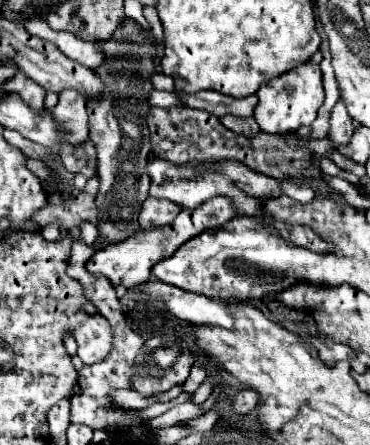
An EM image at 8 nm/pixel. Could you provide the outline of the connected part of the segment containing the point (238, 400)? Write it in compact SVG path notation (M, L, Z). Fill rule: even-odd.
M250 388L238 392L234 398L234 410L240 414L248 414L256 404L258 404L258 394L250 392Z

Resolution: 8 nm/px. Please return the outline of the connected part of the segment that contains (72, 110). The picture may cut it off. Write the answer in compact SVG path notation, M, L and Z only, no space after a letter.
M66 90L58 94L58 104L52 110L54 118L66 126L70 132L68 140L72 144L84 142L88 138L88 114L86 114L86 98L80 96L80 92Z

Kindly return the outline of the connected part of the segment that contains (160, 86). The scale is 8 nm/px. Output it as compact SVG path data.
M154 72L154 74L152 74L152 84L154 84L156 90L170 90L170 92L174 90L172 78L166 76L166 74L162 74L162 72Z

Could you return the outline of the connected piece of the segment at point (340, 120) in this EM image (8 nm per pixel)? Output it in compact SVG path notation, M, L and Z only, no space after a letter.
M342 100L336 102L334 110L332 110L332 118L330 118L330 132L328 138L332 142L332 146L340 146L350 142L352 132L354 132L354 120L350 120L350 114L346 112L346 104Z

